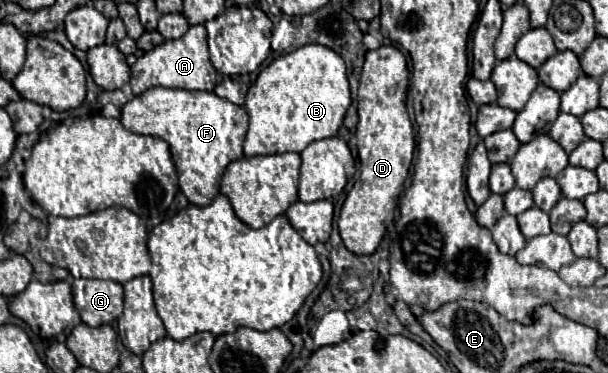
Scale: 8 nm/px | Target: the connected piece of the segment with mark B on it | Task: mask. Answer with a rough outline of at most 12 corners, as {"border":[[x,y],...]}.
{"border":[[324,45],[276,57],[246,93],[244,155],[338,135],[346,65]]}

